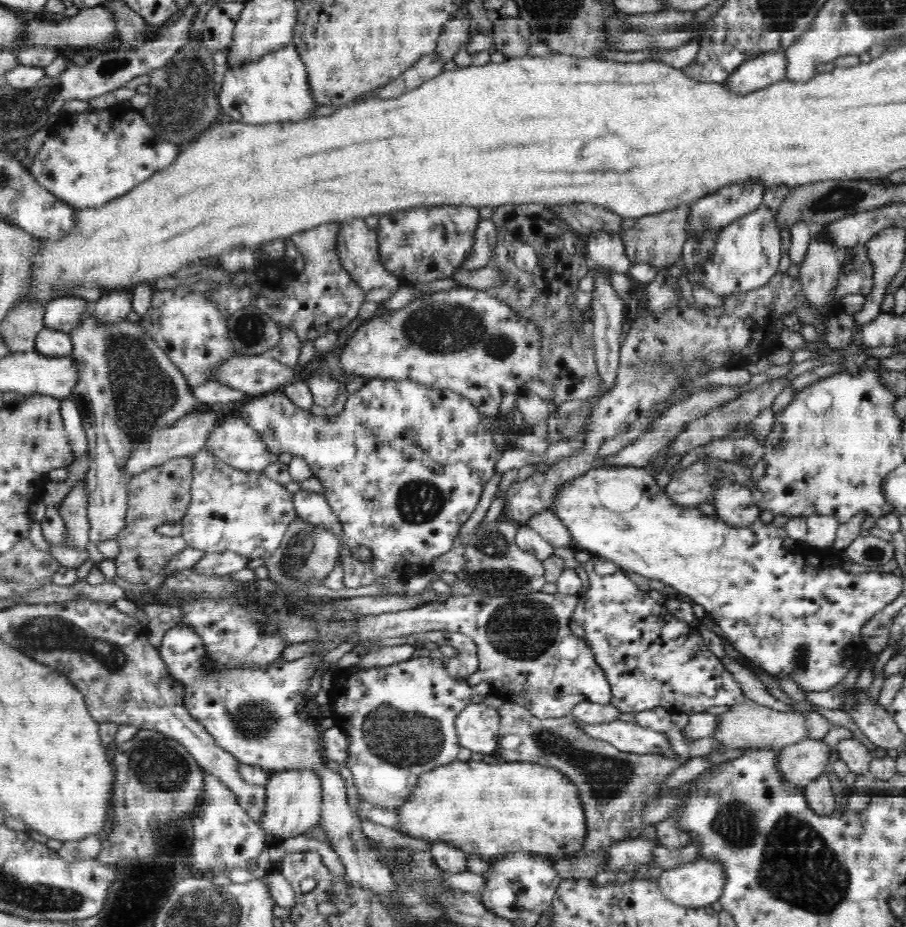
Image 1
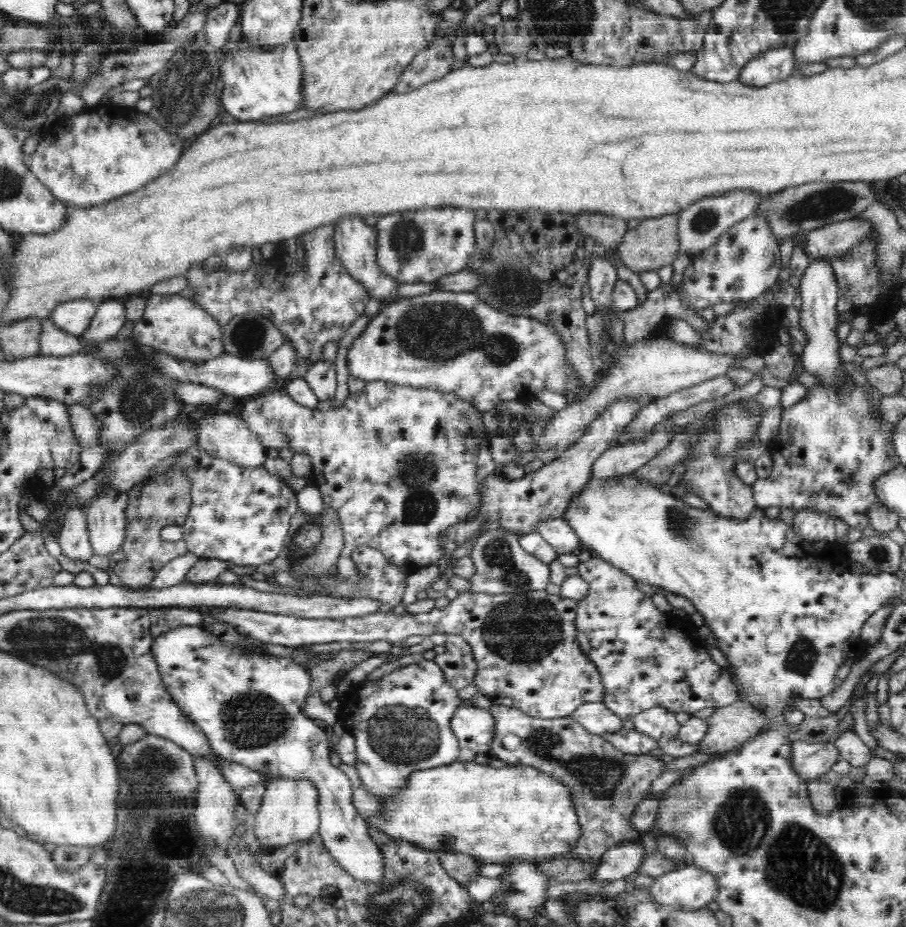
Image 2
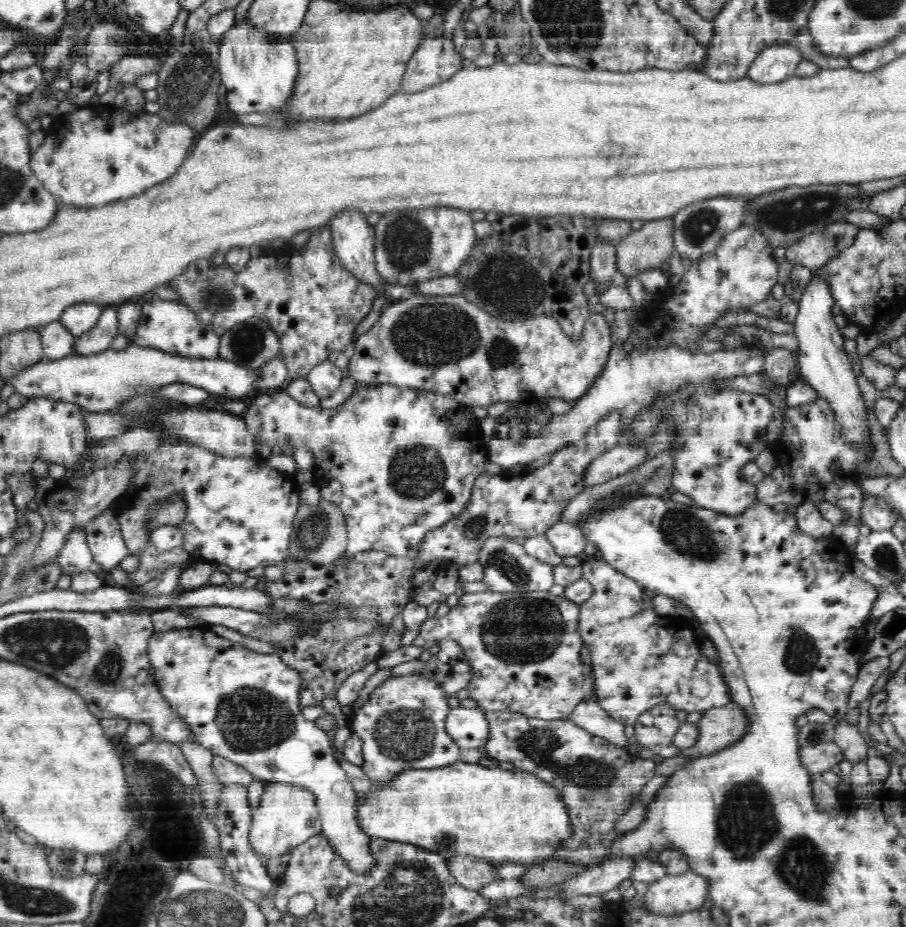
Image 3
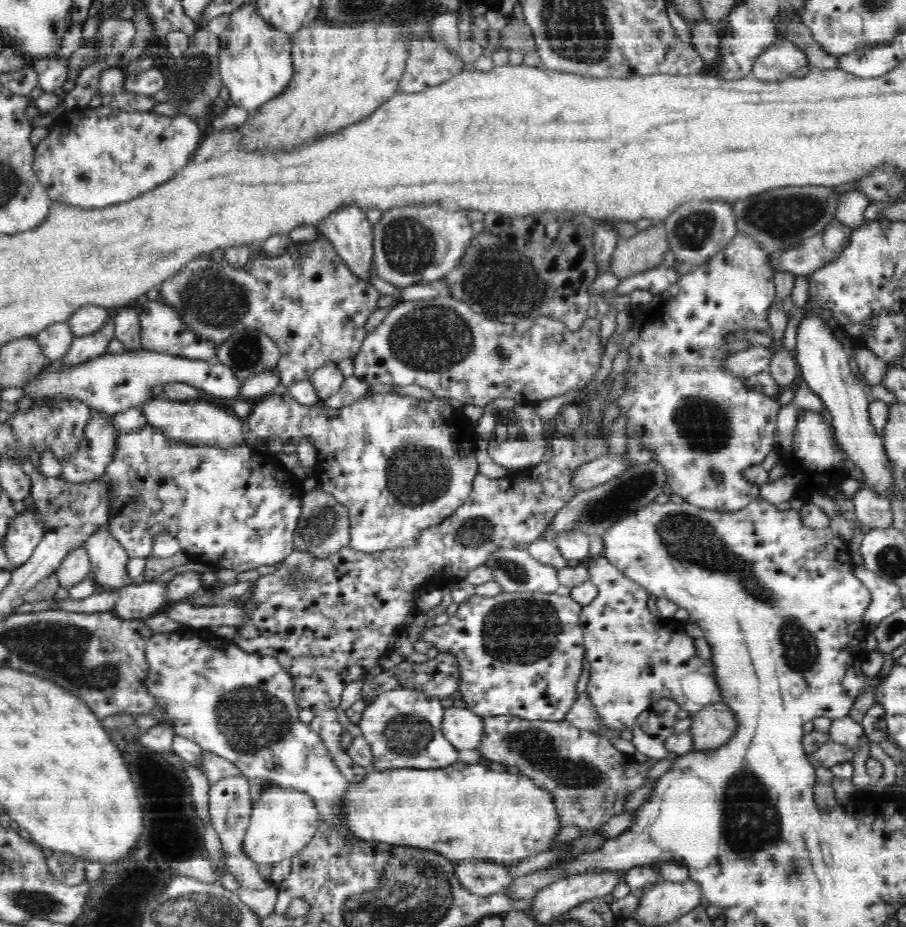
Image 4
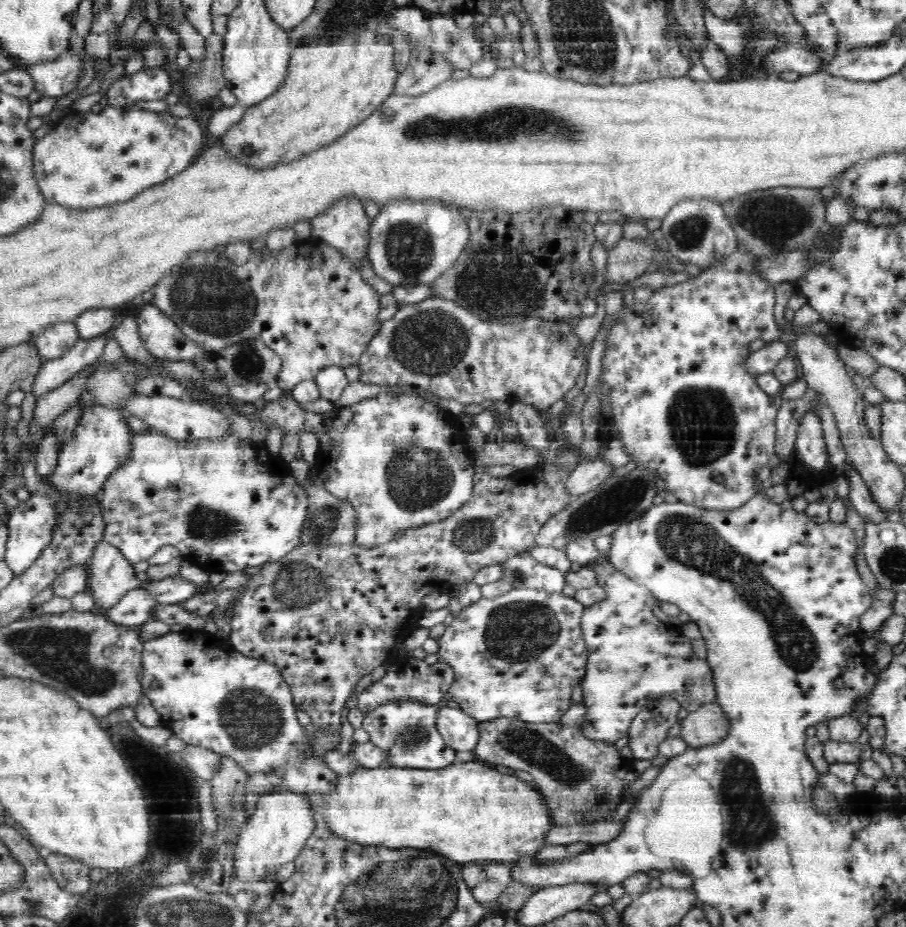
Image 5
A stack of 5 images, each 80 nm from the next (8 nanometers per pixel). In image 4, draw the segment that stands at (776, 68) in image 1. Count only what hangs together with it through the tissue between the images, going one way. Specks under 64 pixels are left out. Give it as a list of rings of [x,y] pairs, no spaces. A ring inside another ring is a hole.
[[[778,40],[758,55],[751,73],[762,81],[778,81],[801,66],[809,66],[803,50],[788,40]]]

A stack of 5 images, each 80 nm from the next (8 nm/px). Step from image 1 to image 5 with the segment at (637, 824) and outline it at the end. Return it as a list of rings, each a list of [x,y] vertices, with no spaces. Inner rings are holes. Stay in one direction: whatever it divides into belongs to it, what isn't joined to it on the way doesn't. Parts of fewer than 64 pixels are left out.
[[[494,719],[478,723],[479,738],[472,751],[476,760],[489,766],[508,766],[528,772],[545,798],[555,826],[593,824],[604,821],[623,802],[625,791],[640,776],[613,744],[595,742],[579,734],[579,726],[560,723],[527,723],[518,719]]]

